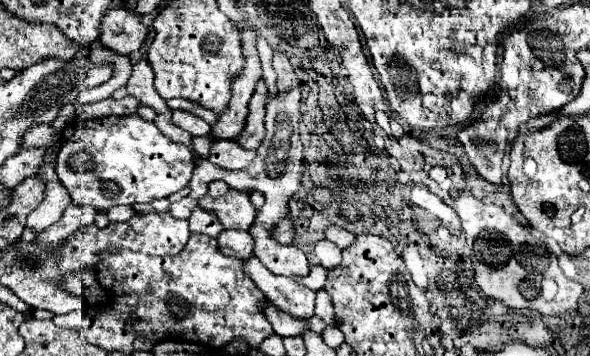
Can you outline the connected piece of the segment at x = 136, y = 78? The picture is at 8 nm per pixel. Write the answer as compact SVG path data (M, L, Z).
M142 59L142 61L134 63L132 69L134 69L134 71L132 71L132 75L130 75L128 83L126 83L128 93L130 93L132 97L136 97L140 103L152 107L152 109L158 113L154 125L156 125L168 139L172 139L174 143L186 145L186 147L194 153L194 159L198 161L200 155L194 151L192 135L190 135L188 131L176 127L174 123L170 123L170 121L172 121L172 119L170 119L172 113L170 113L166 101L164 101L164 99L158 95L158 91L154 89L154 71L152 71L150 63L148 63L146 59Z

